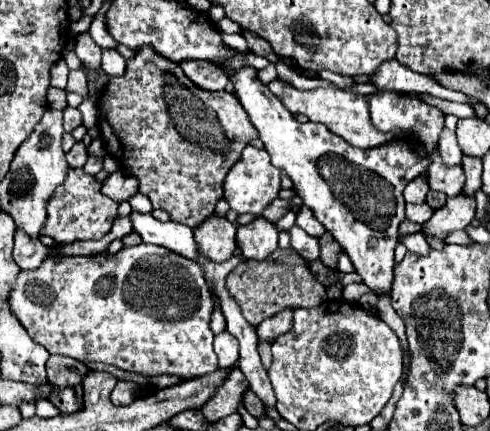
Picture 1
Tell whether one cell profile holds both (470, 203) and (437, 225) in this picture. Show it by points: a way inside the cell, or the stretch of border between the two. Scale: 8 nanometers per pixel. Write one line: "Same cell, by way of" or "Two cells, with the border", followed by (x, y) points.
Same cell, by way of (455, 215)

